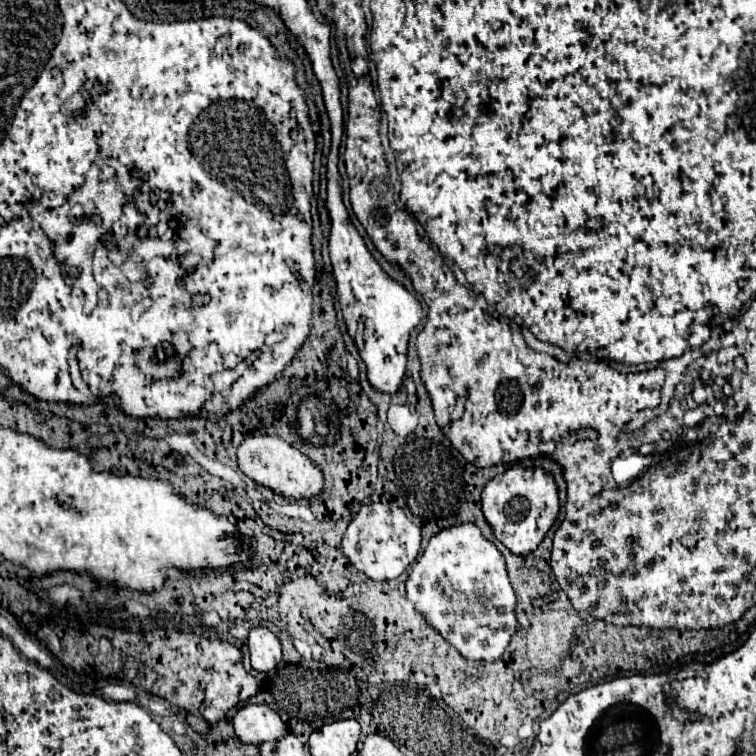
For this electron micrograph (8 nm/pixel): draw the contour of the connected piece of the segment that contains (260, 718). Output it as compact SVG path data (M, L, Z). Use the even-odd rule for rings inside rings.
M269 705L241 707L233 717L233 727L243 743L253 745L261 745L265 741L277 741L285 731L285 723Z

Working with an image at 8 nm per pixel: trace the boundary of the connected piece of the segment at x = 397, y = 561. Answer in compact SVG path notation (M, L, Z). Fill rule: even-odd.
M395 503L363 505L349 523L343 537L343 553L349 561L375 581L397 579L415 559L421 549L421 529Z

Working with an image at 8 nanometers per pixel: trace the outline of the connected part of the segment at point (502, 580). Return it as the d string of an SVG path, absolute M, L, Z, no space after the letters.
M475 523L453 525L451 529L441 529L435 537L429 539L425 553L413 565L407 579L407 597L413 601L415 609L433 625L457 651L473 661L497 661L501 659L505 647L509 645L511 635L517 628L515 616L516 596L509 583L505 569L505 559L501 551L483 537L481 529Z

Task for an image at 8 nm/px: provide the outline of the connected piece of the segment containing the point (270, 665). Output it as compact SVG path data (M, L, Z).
M253 627L247 645L255 671L271 671L281 661L281 641L267 627Z

